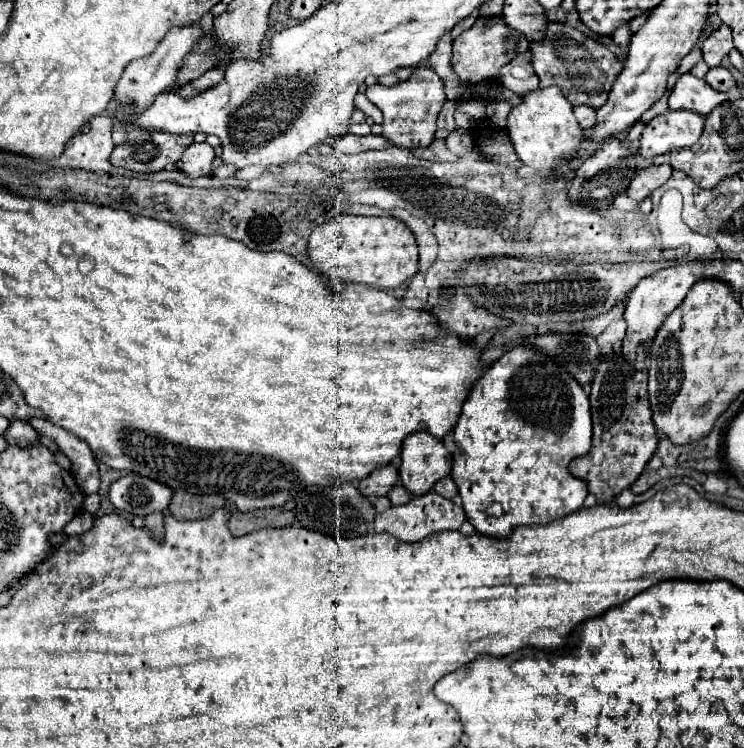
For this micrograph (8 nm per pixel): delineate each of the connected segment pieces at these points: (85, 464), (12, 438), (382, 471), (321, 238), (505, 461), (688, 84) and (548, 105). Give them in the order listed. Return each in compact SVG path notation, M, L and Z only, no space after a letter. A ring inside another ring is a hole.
M30 419L28 421L38 433L44 433L46 437L50 437L52 441L58 443L60 451L72 461L72 473L78 481L78 485L84 489L84 493L98 493L100 489L100 471L98 471L98 463L92 455L92 449L88 447L88 443L80 441L78 437L74 437L70 431L56 427L54 423L50 423L48 419Z
M12 421L10 427L4 431L4 439L8 445L28 445L28 441L36 441L38 433L26 421Z
M388 463L388 465L380 465L368 477L364 477L358 483L358 489L366 497L378 497L378 495L388 495L388 491L396 483L398 483L398 469L394 463Z
M336 215L310 233L308 251L312 267L330 277L336 289L344 283L364 283L378 289L394 289L418 273L416 237L408 225L396 217Z
M514 345L510 347L500 359L496 359L486 371L484 375L472 385L468 399L462 405L462 413L458 417L458 423L454 427L454 443L456 443L456 453L452 459L452 479L456 481L458 493L462 497L462 507L466 511L466 519L476 527L478 533L486 533L490 537L506 537L514 527L518 525L546 525L554 519L566 517L574 511L578 511L582 507L584 497L588 495L588 487L586 481L574 477L568 469L570 461L588 453L590 449L590 441L592 441L592 417L590 417L590 401L588 395L584 393L582 385L566 371L564 365L554 363L552 357L548 357L546 353L542 353L540 349L536 349L534 345Z
M690 73L678 75L670 95L668 109L686 109L700 115L708 115L718 103L726 101L724 93L714 91L704 79L696 79Z
M556 85L522 95L520 103L514 105L506 117L506 133L520 161L540 171L550 171L562 159L570 159L580 149L584 139L584 131L572 113L572 105L564 99L560 87Z

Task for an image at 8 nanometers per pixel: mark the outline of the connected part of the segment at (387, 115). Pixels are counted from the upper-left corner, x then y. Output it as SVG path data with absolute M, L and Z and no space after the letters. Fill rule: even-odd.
M418 65L412 69L412 75L392 87L386 85L372 85L366 89L366 97L382 111L382 135L388 137L390 143L414 149L414 147L426 147L432 143L436 133L436 117L446 101L444 95L444 81L438 77L438 73L428 65Z

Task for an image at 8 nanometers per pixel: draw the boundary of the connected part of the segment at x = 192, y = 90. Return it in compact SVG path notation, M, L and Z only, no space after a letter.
M212 67L202 77L198 77L196 81L190 81L188 85L182 85L176 93L180 93L182 97L192 97L196 93L202 93L204 89L210 89L212 85L220 83L222 79L224 79L224 69L222 67Z

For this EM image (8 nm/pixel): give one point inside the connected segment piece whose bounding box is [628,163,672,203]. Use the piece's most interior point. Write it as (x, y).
(646, 180)

